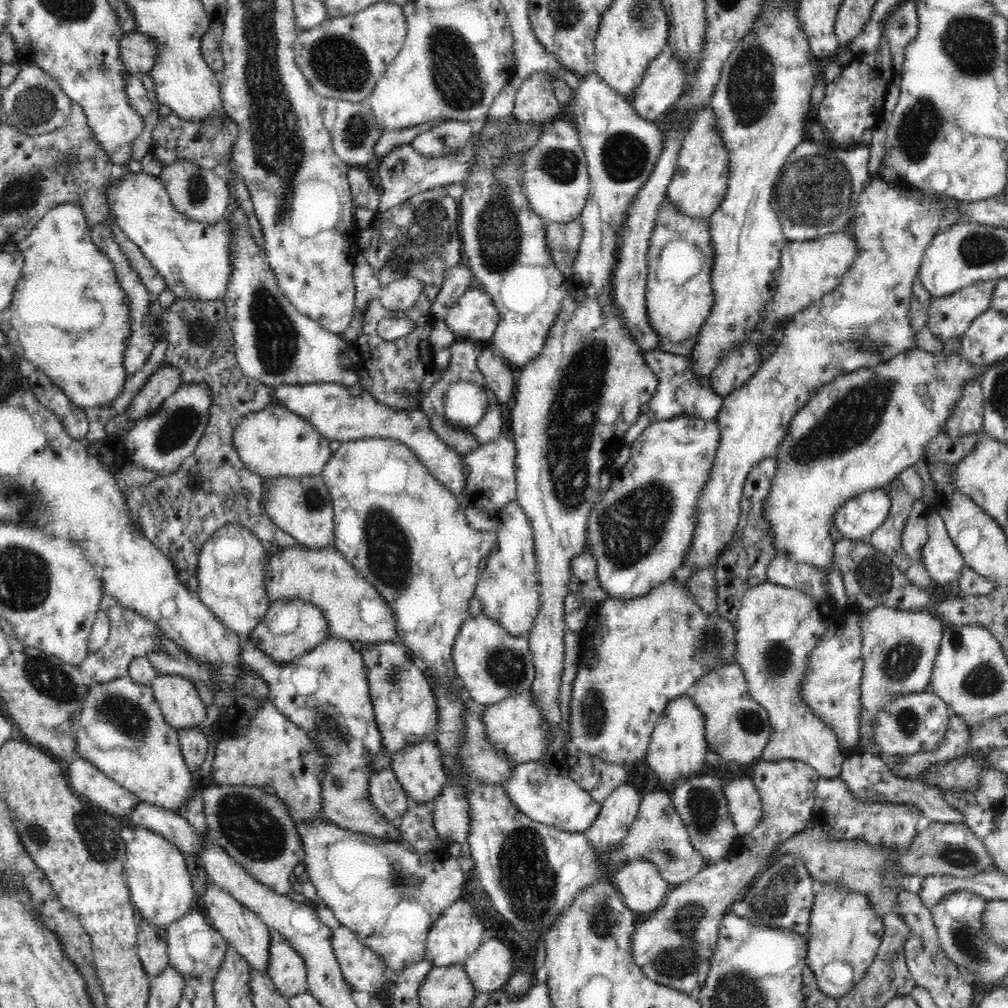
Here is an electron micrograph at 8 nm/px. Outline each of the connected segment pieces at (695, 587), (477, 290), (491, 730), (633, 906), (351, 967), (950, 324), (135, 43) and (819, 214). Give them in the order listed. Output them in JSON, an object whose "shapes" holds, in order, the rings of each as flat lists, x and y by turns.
{"shapes":[[[716,563,702,570,692,570,688,578,687,589,695,604,704,614,715,614,717,612,717,588,716,588]],[[474,283,454,303,445,321,457,340,492,341,499,316,492,297,480,284]],[[531,690,506,698,496,704,490,704,483,711,483,721,487,740,498,752,503,752,510,762,520,764,538,761,547,749,549,724,544,722]],[[638,857,626,861,611,873,611,881,624,898,624,904,634,914,643,917,663,906,668,883,658,867,648,859]],[[341,926,333,932,332,936,333,953,336,955,345,983,351,986,351,990,358,992,370,992,371,995,377,994,382,990,386,982,386,965,384,959,376,954,372,949,364,947,360,937,350,929]],[[995,281,978,282,943,297,932,297,927,326,943,343,961,338,972,321,989,309]],[[125,32,120,39,120,56,126,72,142,75,150,72,157,52,157,45,147,34]],[[804,140,788,155,788,160,780,170,773,195,773,209,783,226,788,241,811,241,844,229,854,223,858,197,868,184,871,175,868,172,869,146,848,146,848,150,836,150,836,146,821,146,821,141]]]}

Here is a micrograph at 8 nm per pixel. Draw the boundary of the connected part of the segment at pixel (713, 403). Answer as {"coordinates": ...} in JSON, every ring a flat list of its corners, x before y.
{"coordinates":[[659,349,647,350,643,354,645,361,658,377,658,386,653,397,647,402,648,412,641,414,638,422,630,426,626,432,626,442,629,447,642,435,642,432,655,421,670,420,677,417,695,417,706,421,715,420,720,412,723,400,708,384,701,384,693,374,693,362,689,355,670,354]]}

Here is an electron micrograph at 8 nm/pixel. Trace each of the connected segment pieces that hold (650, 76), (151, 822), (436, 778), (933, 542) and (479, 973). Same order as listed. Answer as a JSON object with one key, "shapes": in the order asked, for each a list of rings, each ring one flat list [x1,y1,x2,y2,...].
{"shapes":[[[665,48,648,65,642,84,630,98,632,108,647,121,656,121,682,97,686,84,683,62]],[[140,801,129,814,134,826,143,826,161,834,182,852,199,856,205,836,194,832,192,825,174,811]],[[434,739,410,744,396,752,391,767,413,804,432,804,446,784,445,763]],[[936,510,927,515,928,540,922,550,922,563,928,571,933,585,946,584,959,578,966,568,962,555,956,549,954,541,949,537,945,522]],[[484,940,464,967,476,992,492,992,502,988,512,976,512,954,500,940]]]}

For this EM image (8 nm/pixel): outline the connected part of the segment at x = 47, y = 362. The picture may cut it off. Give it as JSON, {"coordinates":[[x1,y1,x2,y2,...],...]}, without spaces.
{"coordinates":[[64,203,49,210,32,232,17,242,24,262,9,306,23,358,31,368,43,370,76,406,84,409,109,406,122,392,127,375,123,365,125,340,131,321,127,296,118,284,114,265,92,241,96,233,76,204]]}

